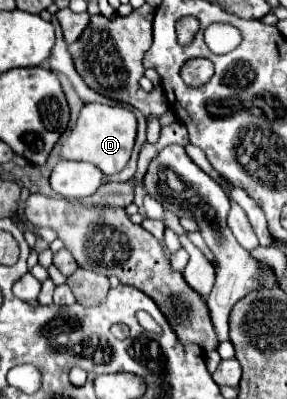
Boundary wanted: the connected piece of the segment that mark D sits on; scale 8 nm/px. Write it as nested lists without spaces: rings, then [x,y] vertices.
[[[89,103],[83,107],[73,131],[65,139],[61,147],[61,157],[71,161],[89,161],[95,167],[99,167],[105,175],[119,173],[133,151],[137,135],[137,119],[131,109],[121,105],[101,105],[101,103]]]

